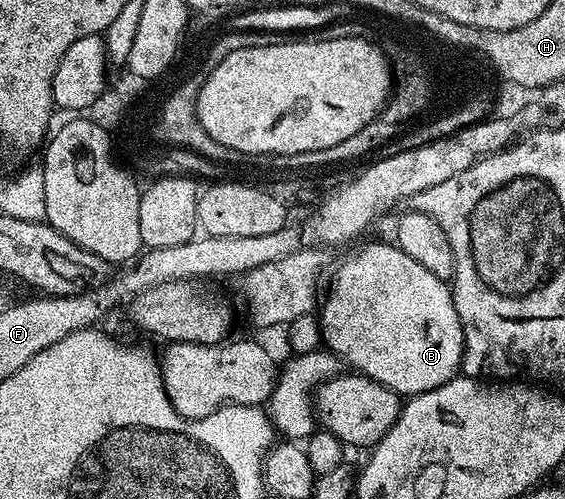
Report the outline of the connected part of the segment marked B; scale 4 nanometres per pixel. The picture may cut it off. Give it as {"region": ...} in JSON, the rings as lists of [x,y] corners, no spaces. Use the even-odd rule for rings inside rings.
{"region":[[[369,242],[362,250],[357,250],[341,267],[332,271],[333,279],[329,282],[329,295],[324,295],[323,301],[319,306],[319,323],[320,337],[323,339],[324,345],[336,354],[342,363],[349,362],[354,371],[358,374],[365,374],[371,380],[375,380],[379,384],[383,384],[387,388],[391,388],[397,394],[402,396],[412,396],[414,394],[422,394],[431,388],[439,388],[443,384],[447,384],[452,378],[458,377],[461,369],[461,357],[465,351],[465,341],[463,340],[463,328],[459,324],[459,312],[455,312],[455,304],[453,303],[453,292],[450,283],[444,278],[427,272],[427,268],[423,268],[423,264],[418,264],[416,260],[411,260],[411,256],[407,256],[407,252],[400,250],[396,244],[389,246],[385,242]]]}

